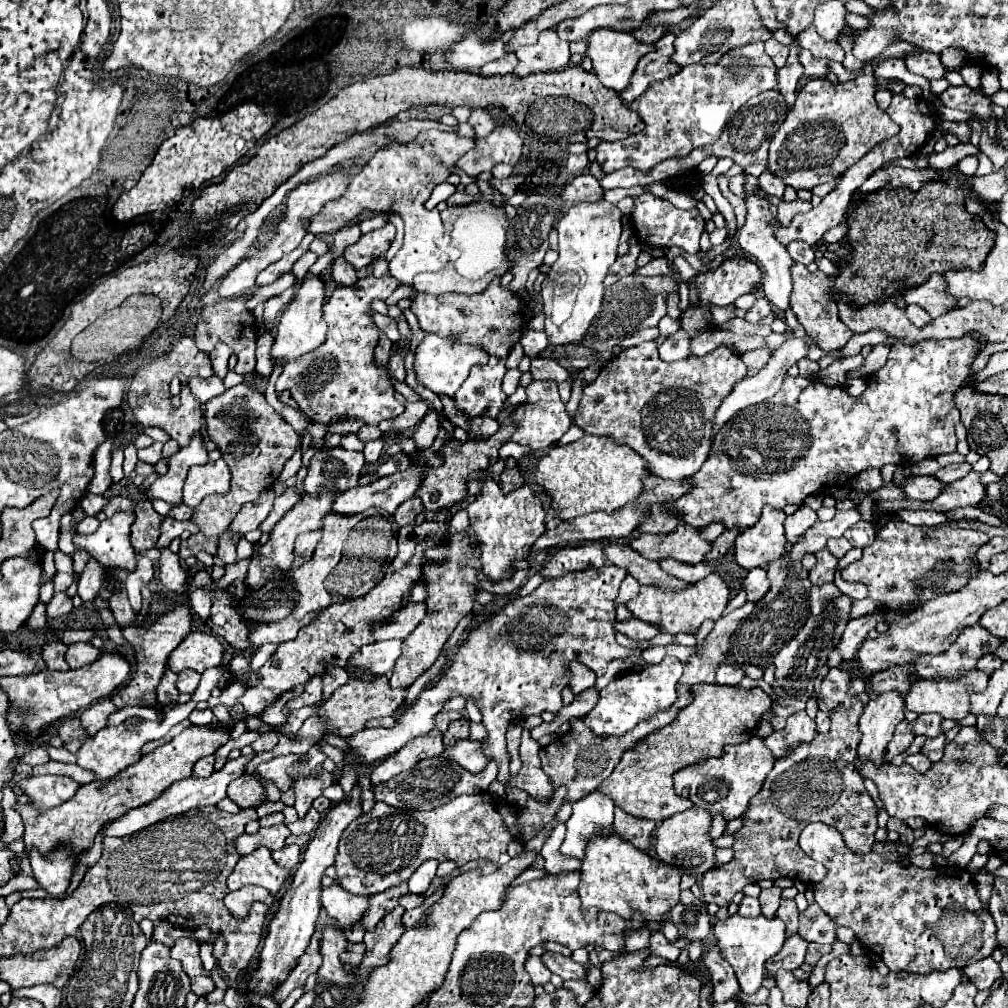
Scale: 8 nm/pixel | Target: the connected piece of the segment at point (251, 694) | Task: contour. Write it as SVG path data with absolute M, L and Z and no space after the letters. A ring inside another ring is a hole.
M411 526L399 528L397 540L399 540L399 554L387 566L383 580L367 596L347 600L343 604L331 604L329 608L321 610L319 618L313 624L301 628L299 636L295 640L283 642L277 648L277 652L259 670L255 670L251 674L251 678L247 680L245 694L239 698L239 702L245 708L245 714L237 714L235 710L229 710L229 714L235 720L243 720L245 716L259 716L263 712L263 708L275 696L281 696L285 690L289 690L297 684L305 684L307 678L313 676L313 674L323 674L325 668L319 664L321 660L327 660L327 662L337 664L337 666L345 666L347 658L355 650L359 650L363 644L373 642L373 638L369 634L369 626L373 622L381 622L381 620L389 618L393 614L393 610L399 608L401 598L405 594L409 594L411 584L415 580L419 580L419 576L421 576L419 568L427 562L425 556L423 556L425 546L411 546ZM347 630L351 630L351 632L347 632Z

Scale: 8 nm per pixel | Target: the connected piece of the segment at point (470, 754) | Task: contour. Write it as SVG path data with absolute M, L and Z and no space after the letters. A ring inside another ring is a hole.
M457 740L455 744L445 746L441 756L447 760L459 762L459 766L463 766L473 774L483 770L483 766L487 766L489 762L489 758L485 758L483 752L479 750L479 742L473 742L473 740Z

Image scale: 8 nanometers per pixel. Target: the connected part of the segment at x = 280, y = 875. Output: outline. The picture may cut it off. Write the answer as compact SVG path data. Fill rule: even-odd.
M259 846L251 854L245 854L243 858L239 858L237 866L227 878L227 886L229 890L239 890L245 884L257 884L267 888L275 896L287 876L289 876L289 870L275 864L269 848Z

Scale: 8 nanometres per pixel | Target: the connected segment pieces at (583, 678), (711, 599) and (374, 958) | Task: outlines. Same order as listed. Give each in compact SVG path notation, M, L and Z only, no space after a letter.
M569 662L569 688L573 690L573 694L579 694L587 688L591 688L595 684L595 672L589 670L585 664L581 662Z
M711 572L707 578L683 588L683 590L675 590L675 592L665 592L659 586L647 584L641 586L639 596L635 600L627 602L627 608L633 612L635 618L641 618L645 622L657 624L661 626L663 632L669 634L679 634L679 632L695 632L703 620L713 618L717 620L721 616L721 612L725 610L727 598L729 598L730 590L725 584L725 580L721 578L719 572Z
M397 906L395 910L391 910L391 914L387 914L383 918L383 922L377 926L375 932L365 932L363 942L367 946L367 952L361 960L361 966L353 972L359 982L367 980L371 966L381 966L389 958L391 948L395 946L395 942L401 938L403 930L405 930L403 922L401 922L401 914L403 914L403 908Z

